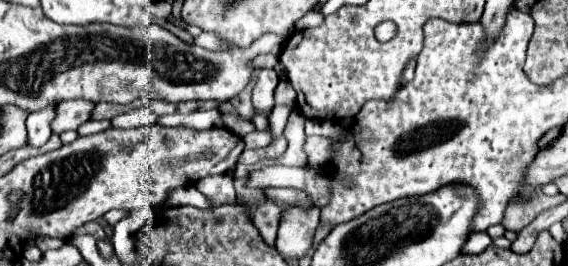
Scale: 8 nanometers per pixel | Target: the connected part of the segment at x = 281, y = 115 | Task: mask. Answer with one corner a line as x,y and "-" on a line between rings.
273,107
271,115
269,115
269,125
271,125
273,139
279,139
283,135
289,113
291,113
291,107

